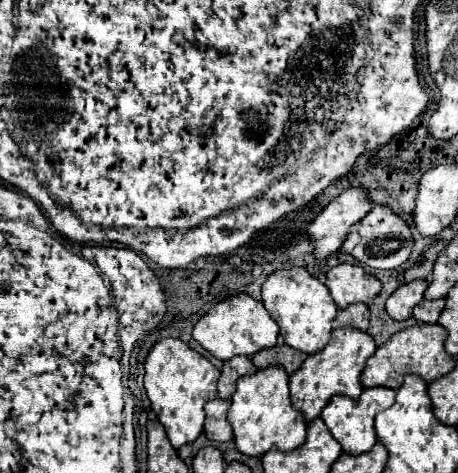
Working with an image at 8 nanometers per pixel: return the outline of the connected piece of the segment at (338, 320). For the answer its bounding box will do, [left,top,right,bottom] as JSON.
[333,304,369,330]

